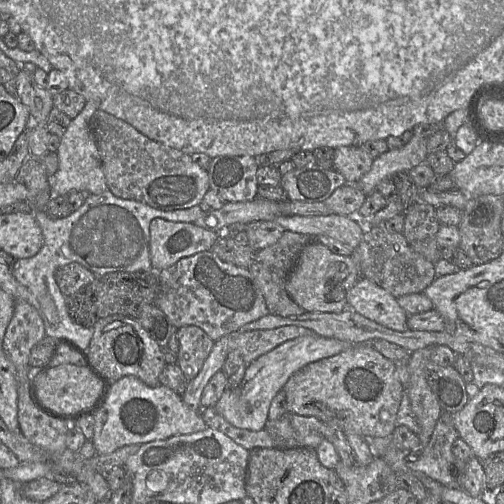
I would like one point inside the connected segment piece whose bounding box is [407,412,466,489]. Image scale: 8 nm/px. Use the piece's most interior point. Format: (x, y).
(436, 460)

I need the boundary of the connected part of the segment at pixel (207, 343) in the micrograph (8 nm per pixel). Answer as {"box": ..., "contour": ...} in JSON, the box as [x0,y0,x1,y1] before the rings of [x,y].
{"box":[177,326,214,381],"contour":[[[184,326],[177,329],[180,348],[177,364],[188,381],[194,379],[208,358],[214,341],[197,326]]]}

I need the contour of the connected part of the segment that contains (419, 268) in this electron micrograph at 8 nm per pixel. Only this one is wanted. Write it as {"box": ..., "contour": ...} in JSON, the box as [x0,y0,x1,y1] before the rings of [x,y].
{"box":[352,226,435,297],"contour":[[[383,226],[365,227],[359,246],[353,251],[352,258],[364,277],[387,290],[394,297],[422,293],[435,280],[435,264],[414,251],[403,233],[389,232]]]}

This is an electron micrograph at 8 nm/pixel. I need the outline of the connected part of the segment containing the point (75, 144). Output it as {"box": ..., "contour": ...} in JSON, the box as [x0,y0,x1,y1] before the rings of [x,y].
{"box":[50,101,108,197],"contour":[[[86,101],[82,111],[73,119],[62,135],[57,155],[59,167],[50,178],[52,197],[67,195],[72,190],[80,190],[87,194],[101,194],[108,189],[105,174],[99,157],[98,147],[90,129],[90,121],[98,110],[96,103]]]}

